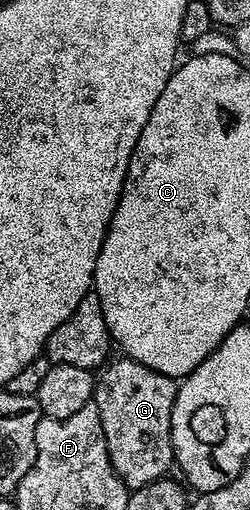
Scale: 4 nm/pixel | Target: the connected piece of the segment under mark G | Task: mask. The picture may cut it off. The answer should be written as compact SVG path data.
M121 356L118 359L118 362L111 363L102 372L101 378L99 374L91 402L94 407L97 405L95 418L99 423L100 437L105 439L105 450L109 453L113 471L125 487L134 491L166 477L170 473L169 466L171 470L174 465L173 446L169 443L169 413L173 407L173 397L177 394L178 383L165 374L139 364L134 358Z

